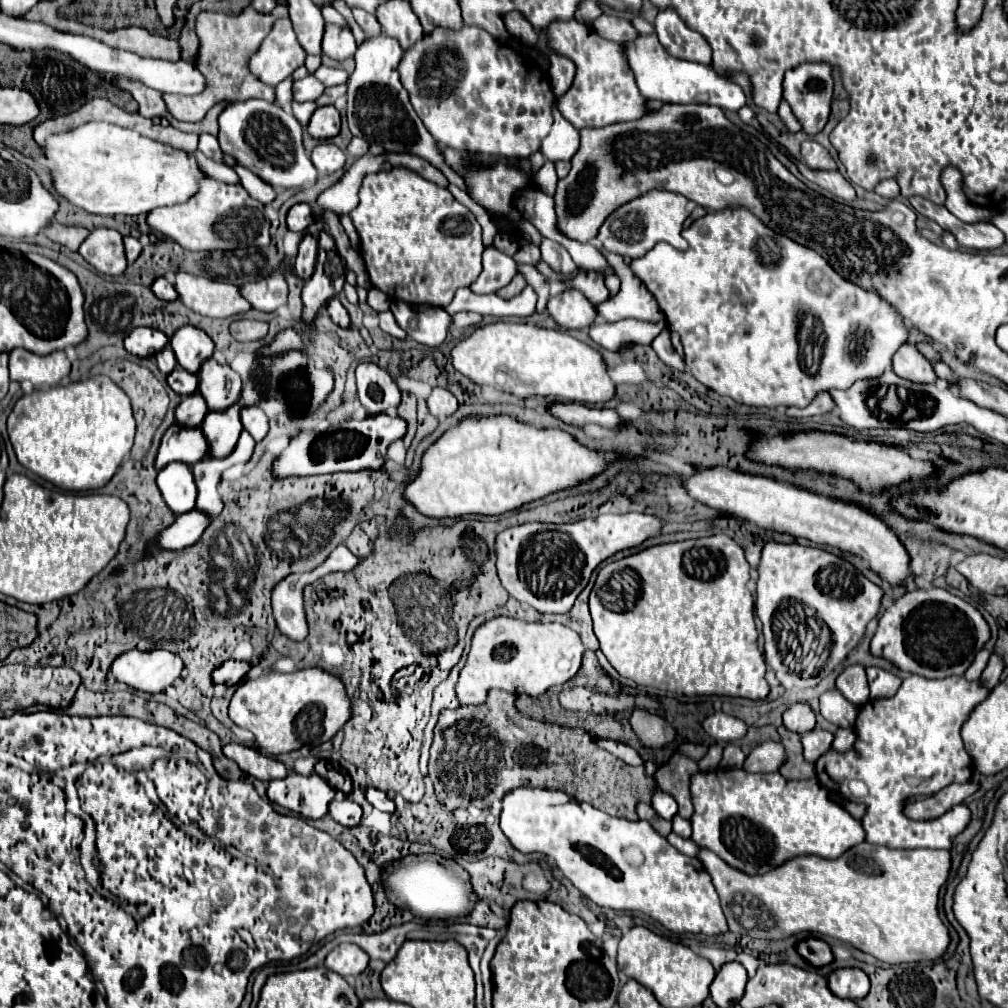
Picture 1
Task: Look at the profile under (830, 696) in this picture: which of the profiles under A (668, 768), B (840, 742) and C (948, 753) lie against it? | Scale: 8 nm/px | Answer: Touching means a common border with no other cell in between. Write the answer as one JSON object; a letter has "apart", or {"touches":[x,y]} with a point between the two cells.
{"A":"apart","B":{"touches":[845,728]},"C":{"touches":[856,716]}}

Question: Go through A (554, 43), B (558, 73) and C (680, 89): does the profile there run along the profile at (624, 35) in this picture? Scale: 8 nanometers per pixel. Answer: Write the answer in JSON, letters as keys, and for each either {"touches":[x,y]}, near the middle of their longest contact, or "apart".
{"A":{"touches":[605,37]},"B":"apart","C":{"touches":[632,40]}}

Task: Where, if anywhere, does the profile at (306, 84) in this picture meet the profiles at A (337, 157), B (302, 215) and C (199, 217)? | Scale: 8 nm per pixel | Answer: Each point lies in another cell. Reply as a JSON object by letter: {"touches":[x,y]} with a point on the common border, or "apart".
{"A":"apart","B":"apart","C":"apart"}

